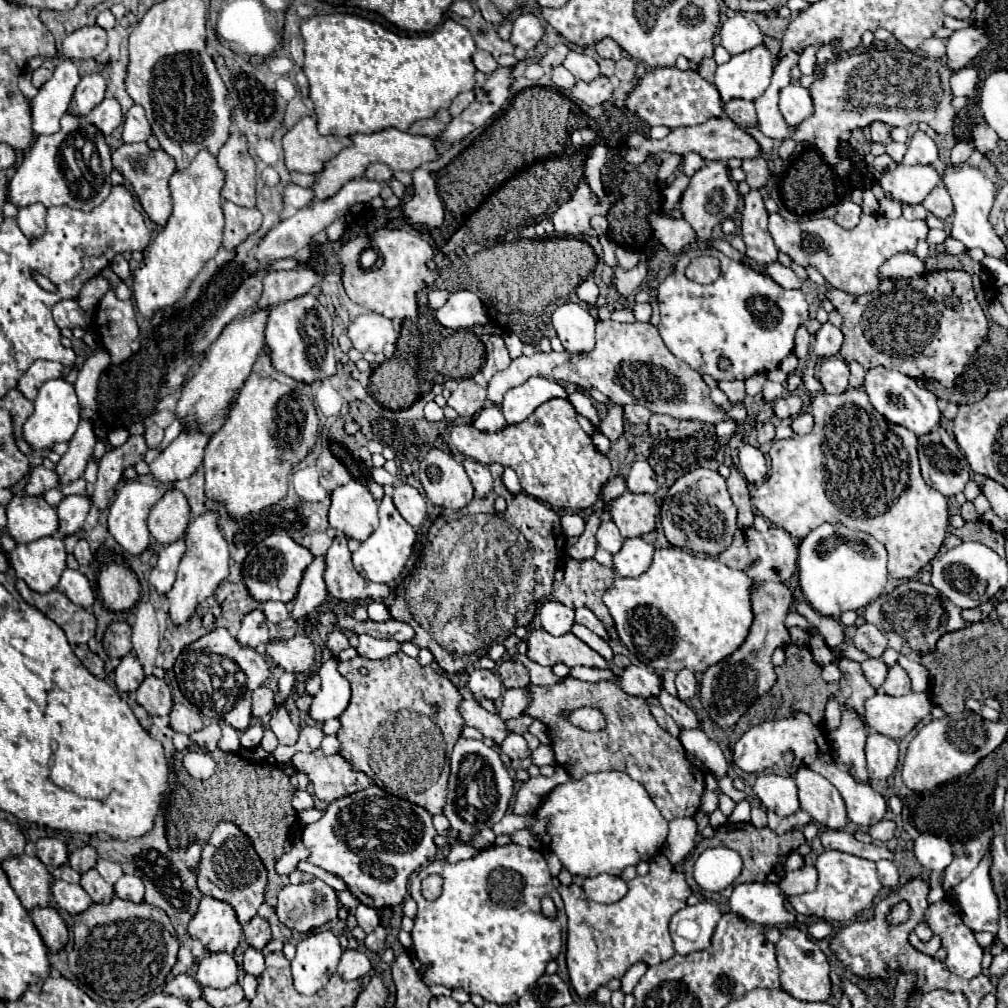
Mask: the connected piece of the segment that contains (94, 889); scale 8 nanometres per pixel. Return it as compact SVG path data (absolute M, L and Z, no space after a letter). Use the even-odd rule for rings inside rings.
M92 868L92 870L88 870L88 872L82 874L80 886L90 894L90 898L92 898L94 902L108 904L108 902L114 898L114 888L98 874L96 868Z

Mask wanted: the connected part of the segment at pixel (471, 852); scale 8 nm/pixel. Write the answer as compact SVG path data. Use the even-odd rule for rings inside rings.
M458 842L458 844L454 844L452 846L452 850L450 850L450 854L448 854L448 858L446 858L446 862L450 862L450 864L454 864L454 862L460 862L460 860L466 860L466 858L472 858L472 856L476 856L478 854L478 850L474 850L470 844L464 844L464 842Z

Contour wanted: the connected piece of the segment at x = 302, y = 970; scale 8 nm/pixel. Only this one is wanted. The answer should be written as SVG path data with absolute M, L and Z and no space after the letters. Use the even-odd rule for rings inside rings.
M330 930L314 932L300 940L292 960L294 988L300 994L316 994L336 972L340 956L340 940Z

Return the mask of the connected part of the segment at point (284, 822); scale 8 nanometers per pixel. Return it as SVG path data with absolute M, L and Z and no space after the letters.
M214 750L212 758L216 762L216 770L208 780L192 778L182 766L182 752L174 754L172 770L176 772L176 790L174 798L170 796L166 816L166 838L170 848L178 850L180 846L190 846L196 840L208 842L220 820L234 822L244 834L248 834L256 854L262 858L268 870L268 886L266 886L266 904L276 906L278 892L288 884L288 878L278 876L274 870L274 862L278 856L287 852L287 844L291 847L290 834L296 828L296 810L290 804L290 796L294 792L290 778L282 772L280 766L274 764L256 764L248 762L240 754L226 754L222 750Z

